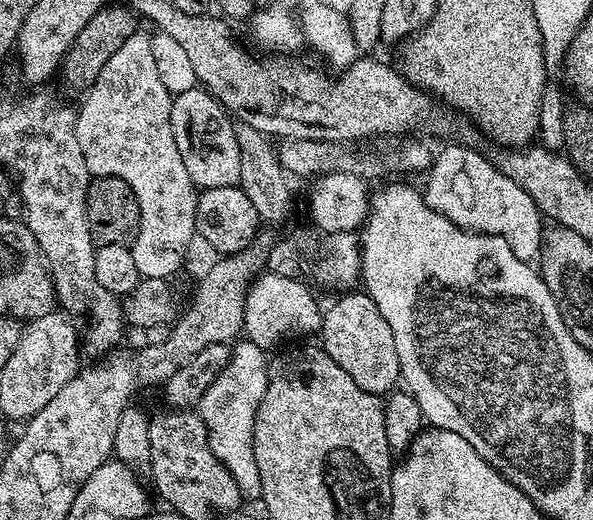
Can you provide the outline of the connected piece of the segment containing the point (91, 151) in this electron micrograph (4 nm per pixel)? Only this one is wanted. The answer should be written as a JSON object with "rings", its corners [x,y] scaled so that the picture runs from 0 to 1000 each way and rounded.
{"rings":[[[245,60],[221,67],[174,121],[142,187],[143,196],[130,210],[126,260],[133,260],[152,335],[207,344],[234,383],[234,452],[221,473],[228,513],[239,533],[292,537],[312,502],[319,469],[329,463],[336,365],[309,321],[302,283],[295,283],[295,252],[288,248],[293,181],[272,150],[258,79]]]}

